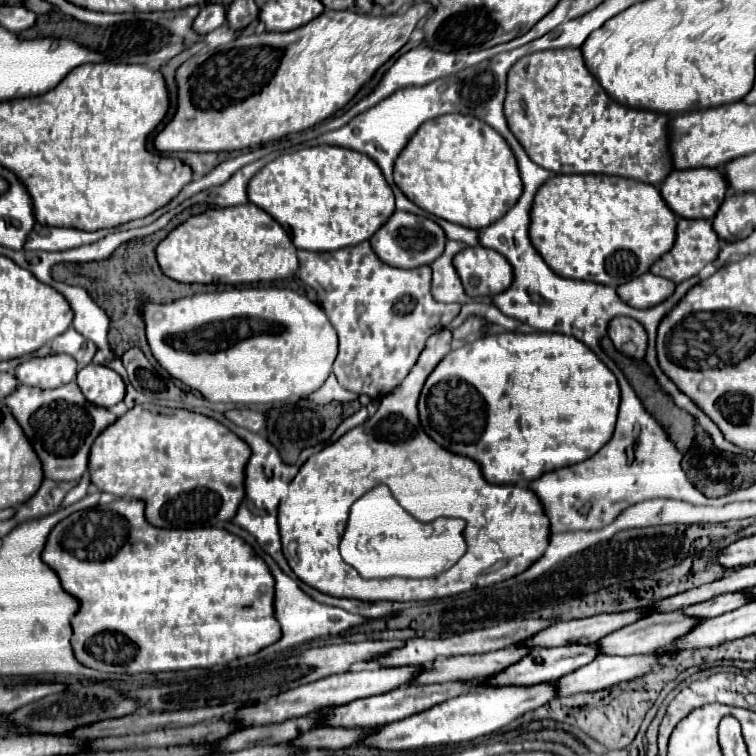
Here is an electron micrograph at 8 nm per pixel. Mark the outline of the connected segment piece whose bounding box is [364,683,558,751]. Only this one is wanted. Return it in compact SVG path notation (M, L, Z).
M536 683L536 685L502 685L502 687L482 687L482 691L474 691L474 695L464 695L462 699L450 699L450 703L440 703L430 711L422 711L412 715L410 719L402 719L398 723L388 723L374 735L374 739L366 739L364 745L374 745L380 749L418 749L430 745L446 745L446 743L462 743L472 741L480 735L488 735L526 711L534 711L546 703L550 703L558 695L556 683Z

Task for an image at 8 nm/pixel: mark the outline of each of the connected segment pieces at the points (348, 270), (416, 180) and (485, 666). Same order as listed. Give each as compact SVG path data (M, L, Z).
M368 241L344 247L330 253L314 253L314 251L298 251L300 269L298 277L302 283L312 287L318 295L318 303L328 313L330 323L334 325L338 337L340 337L340 351L334 361L334 375L338 383L352 393L364 393L372 399L380 399L388 395L400 381L410 373L410 333L420 333L420 311L416 311L416 305L420 303L434 303L434 297L430 293L430 267L414 267L414 269L398 269L382 263L378 255L374 253L372 245Z
M460 113L426 121L394 163L394 181L424 211L446 221L484 229L498 221L522 195L518 161L498 131Z
M514 645L500 651L490 651L482 655L466 655L466 657L448 657L434 661L430 667L424 667L414 685L420 683L442 683L446 679L484 679L490 675L498 675L506 667L518 663L522 657L530 653L526 645Z

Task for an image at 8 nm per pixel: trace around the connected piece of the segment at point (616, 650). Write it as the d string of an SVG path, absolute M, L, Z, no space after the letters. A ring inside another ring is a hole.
M682 609L668 611L668 613L652 613L646 619L640 619L638 623L632 623L630 627L622 627L622 631L614 631L614 635L606 635L606 639L598 641L604 655L634 655L634 653L650 653L658 651L662 647L674 645L676 639L682 639L688 635L696 625L700 625L702 619L686 615Z

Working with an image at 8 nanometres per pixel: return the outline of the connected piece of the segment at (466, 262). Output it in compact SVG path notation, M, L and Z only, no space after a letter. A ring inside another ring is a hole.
M466 247L454 257L456 273L468 297L494 297L504 293L514 279L512 265L494 249Z

